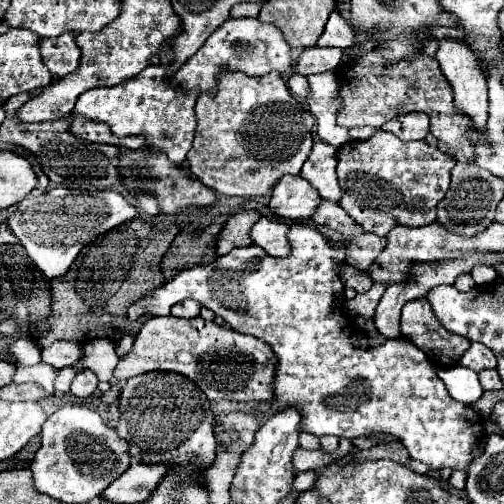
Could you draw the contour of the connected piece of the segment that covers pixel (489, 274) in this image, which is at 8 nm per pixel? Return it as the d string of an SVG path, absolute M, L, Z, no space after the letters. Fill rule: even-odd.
M478 264L478 266L474 266L470 274L472 274L472 278L474 278L476 284L488 284L490 280L494 280L494 278L498 276L496 270L494 270L492 266L486 266L486 264Z

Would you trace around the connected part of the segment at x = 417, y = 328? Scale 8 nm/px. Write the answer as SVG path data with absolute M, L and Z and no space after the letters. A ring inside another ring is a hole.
M426 298L404 304L400 330L402 336L416 344L432 362L458 362L470 348L470 340L448 332L438 322Z

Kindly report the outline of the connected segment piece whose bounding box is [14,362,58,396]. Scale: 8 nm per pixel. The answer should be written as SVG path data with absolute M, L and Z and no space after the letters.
M36 364L36 366L18 366L16 374L14 374L14 382L16 384L24 384L24 382L32 382L38 384L40 388L44 388L46 394L54 394L54 378L56 378L56 368L50 368L46 364Z

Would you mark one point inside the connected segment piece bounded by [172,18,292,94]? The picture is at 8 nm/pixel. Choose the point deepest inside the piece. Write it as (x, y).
(246, 44)

